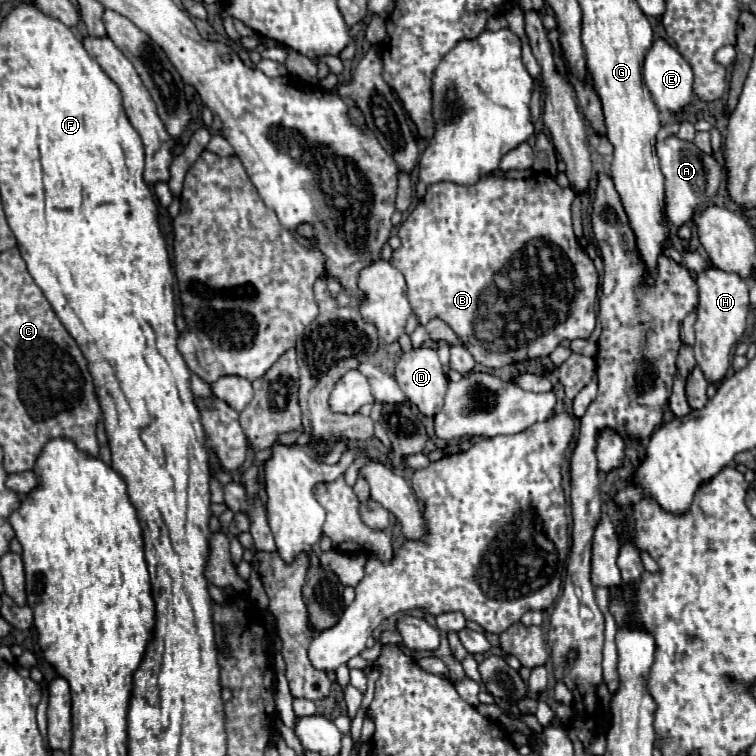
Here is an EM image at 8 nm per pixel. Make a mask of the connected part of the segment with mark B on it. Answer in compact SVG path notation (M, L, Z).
M532 174L530 178L522 178L522 180L486 176L474 186L460 186L452 182L438 182L430 186L426 200L420 202L398 228L398 238L402 240L402 246L392 254L392 260L390 260L392 266L398 268L406 278L408 300L412 306L412 314L418 318L418 322L424 326L432 318L444 320L464 342L464 346L474 356L474 360L494 370L508 364L520 364L526 360L548 356L562 340L588 338L596 324L594 304L596 304L596 294L598 294L598 272L594 268L594 262L588 258L588 254L580 250L578 240L574 236L572 216L570 216L572 200L574 200L574 192L570 188L560 188L556 180L548 174Z

